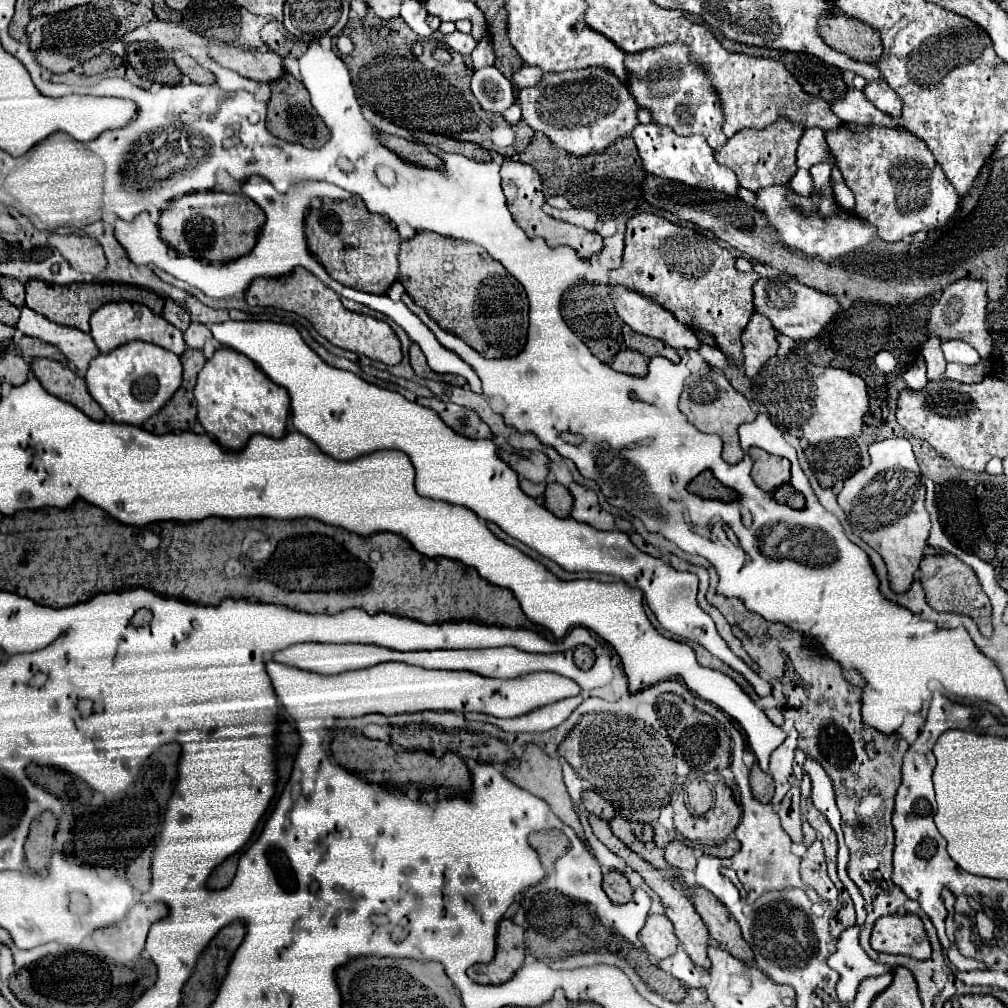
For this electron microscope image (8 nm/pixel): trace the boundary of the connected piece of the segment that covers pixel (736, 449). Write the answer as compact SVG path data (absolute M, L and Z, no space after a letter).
M691 374L685 380L683 386L683 394L679 398L679 410L687 416L687 420L701 432L707 434L717 434L723 440L723 460L729 464L735 464L743 458L743 450L739 446L739 438L737 438L737 426L743 422L751 422L755 420L755 410L749 406L747 398L739 392L733 390L733 386L729 384L729 380L721 374L709 374L709 376L695 376Z

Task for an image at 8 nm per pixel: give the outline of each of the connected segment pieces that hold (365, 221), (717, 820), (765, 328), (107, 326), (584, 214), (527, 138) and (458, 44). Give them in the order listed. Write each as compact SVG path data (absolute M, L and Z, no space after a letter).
M359 196L349 200L325 200L317 208L309 208L305 216L305 238L313 256L327 268L333 280L365 290L371 294L385 294L397 280L399 234L383 216L369 212Z
M725 780L717 782L715 804L705 816L691 816L681 798L673 802L673 808L675 830L693 842L721 842L731 830L735 830L741 818L741 808L733 796L733 788L727 786Z
M753 312L747 328L741 334L743 342L743 354L745 354L745 372L749 378L753 378L761 366L767 362L767 358L775 356L779 350L777 342L777 330L773 324L759 312Z
M109 302L109 304L103 304L97 312L93 312L91 338L95 340L95 344L101 352L109 352L131 340L145 340L145 342L157 344L161 348L167 348L175 354L183 354L187 348L183 334L173 324L169 324L163 316L151 312L147 306L131 304L131 302Z
M547 202L543 204L543 212L553 216L555 220L563 220L563 222L569 222L569 224L575 224L575 226L581 226L581 228L587 228L587 230L595 230L595 224L597 224L597 214L591 212L591 210L583 210L583 208L569 208L569 210L559 210L559 208L553 208L549 206Z
M521 122L519 128L515 126L515 142L513 142L515 152L523 152L527 148L527 144L531 142L531 138L533 138L533 130L525 122Z
M455 30L453 34L443 36L443 40L447 42L447 46L449 46L451 50L455 50L455 52L459 52L459 54L463 54L463 56L471 54L471 50L475 48L475 40L473 40L473 36L471 36L471 34L457 32L457 30Z

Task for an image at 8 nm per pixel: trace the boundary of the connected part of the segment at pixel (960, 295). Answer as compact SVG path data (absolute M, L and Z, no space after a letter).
M957 280L943 290L941 298L931 308L927 318L927 332L933 336L939 336L943 342L951 338L965 340L979 352L981 358L987 358L993 350L993 340L985 326L985 314L987 314L985 308L987 308L985 286L975 280Z

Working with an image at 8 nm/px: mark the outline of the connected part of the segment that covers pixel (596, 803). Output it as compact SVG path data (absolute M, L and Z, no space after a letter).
M585 790L585 792L583 792L583 806L585 806L591 814L595 814L595 816L599 816L599 818L603 818L603 820L611 820L613 814L615 814L613 806L611 806L601 794L597 794L595 790Z

